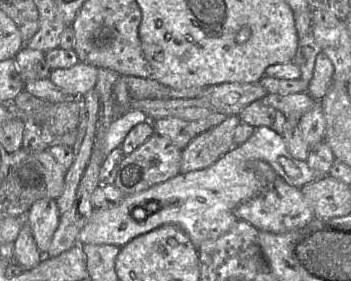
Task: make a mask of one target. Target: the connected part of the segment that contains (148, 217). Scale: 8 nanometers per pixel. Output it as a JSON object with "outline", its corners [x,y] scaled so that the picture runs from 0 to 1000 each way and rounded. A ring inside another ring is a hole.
{"outline":[[[741,448],[704,502],[667,520],[590,598],[516,616],[416,676],[359,694],[345,722],[319,740],[268,740],[222,840],[222,865],[348,879],[382,847],[464,801],[516,815],[558,879],[581,858],[624,847],[678,786],[670,744],[755,669],[746,641],[718,605],[724,573],[761,577],[798,630],[843,669],[863,669],[906,637],[875,573],[849,569],[826,548],[795,473],[766,452]],[[795,559],[826,569],[835,594],[849,601],[849,623],[826,626],[798,584]]]}

